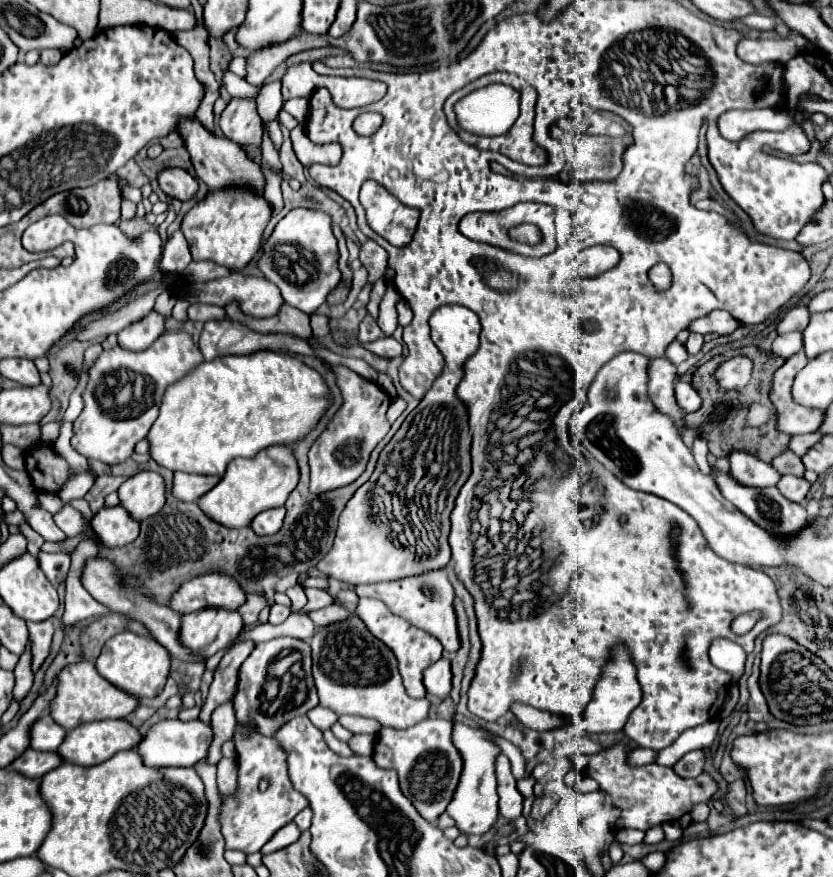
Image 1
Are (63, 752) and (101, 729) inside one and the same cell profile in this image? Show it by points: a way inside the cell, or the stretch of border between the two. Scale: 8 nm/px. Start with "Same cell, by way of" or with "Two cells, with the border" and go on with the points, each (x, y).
Same cell, by way of (82, 740)

